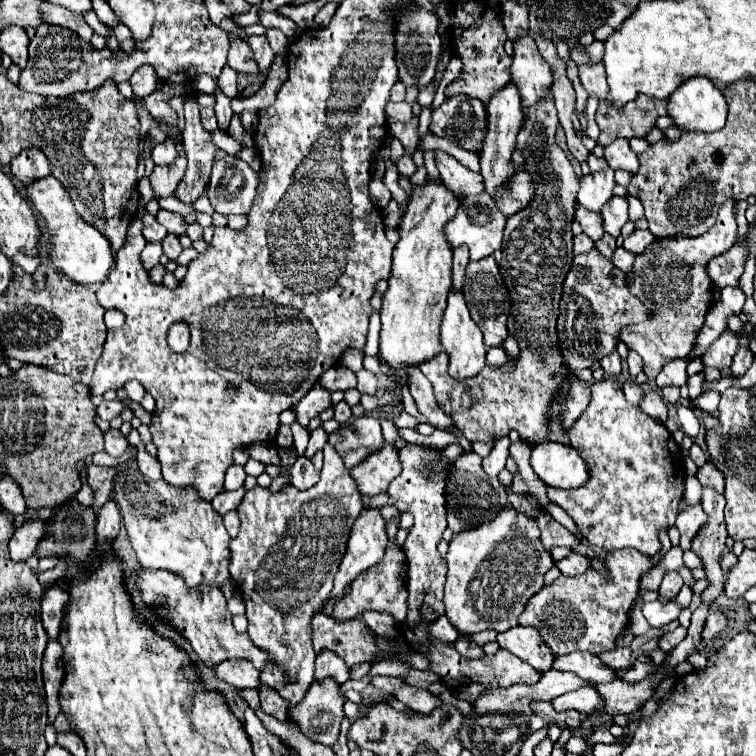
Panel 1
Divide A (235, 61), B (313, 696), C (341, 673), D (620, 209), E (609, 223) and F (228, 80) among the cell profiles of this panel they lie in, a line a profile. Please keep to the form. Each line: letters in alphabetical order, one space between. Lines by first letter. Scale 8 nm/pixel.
A
B
C
D E
F

